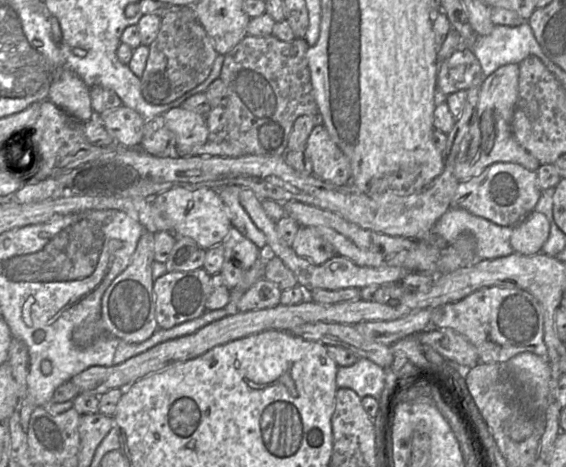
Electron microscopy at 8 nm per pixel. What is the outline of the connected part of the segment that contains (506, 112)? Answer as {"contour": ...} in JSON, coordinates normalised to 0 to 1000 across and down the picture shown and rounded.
{"contour":[[[892,137],[860,163],[850,180],[839,259],[818,296],[804,340],[802,373],[813,390],[848,375],[862,355],[878,347],[915,349],[942,366],[954,358],[954,347],[912,302],[903,281],[915,212],[917,146],[917,137]]]}

